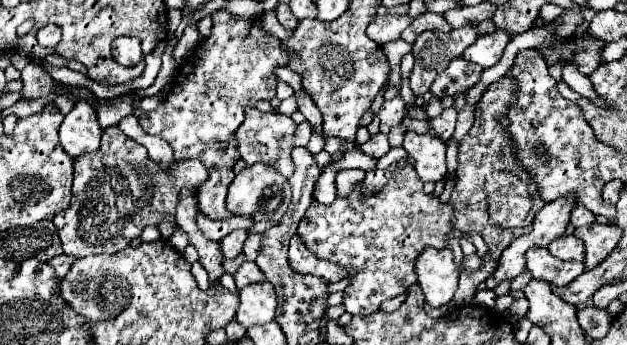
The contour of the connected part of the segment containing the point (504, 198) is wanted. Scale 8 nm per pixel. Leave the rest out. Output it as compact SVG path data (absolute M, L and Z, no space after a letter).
M499 78L497 82L489 84L477 108L477 120L459 144L459 156L457 156L459 164L455 170L457 180L451 194L451 202L457 210L457 216L453 222L457 224L461 232L481 234L491 252L491 260L485 260L481 270L475 270L475 272L467 270L459 276L459 288L455 292L455 302L459 306L463 302L469 304L474 299L477 284L481 284L485 276L491 274L493 264L497 264L503 248L507 246L507 242L497 242L497 230L511 228L511 238L517 238L529 232L529 224L533 222L533 216L545 206L545 202L537 196L537 186L533 184L533 180L529 180L521 164L513 160L511 144L505 132L505 104L513 100L515 90L517 88L513 88L513 84L509 84L509 80L505 78Z

